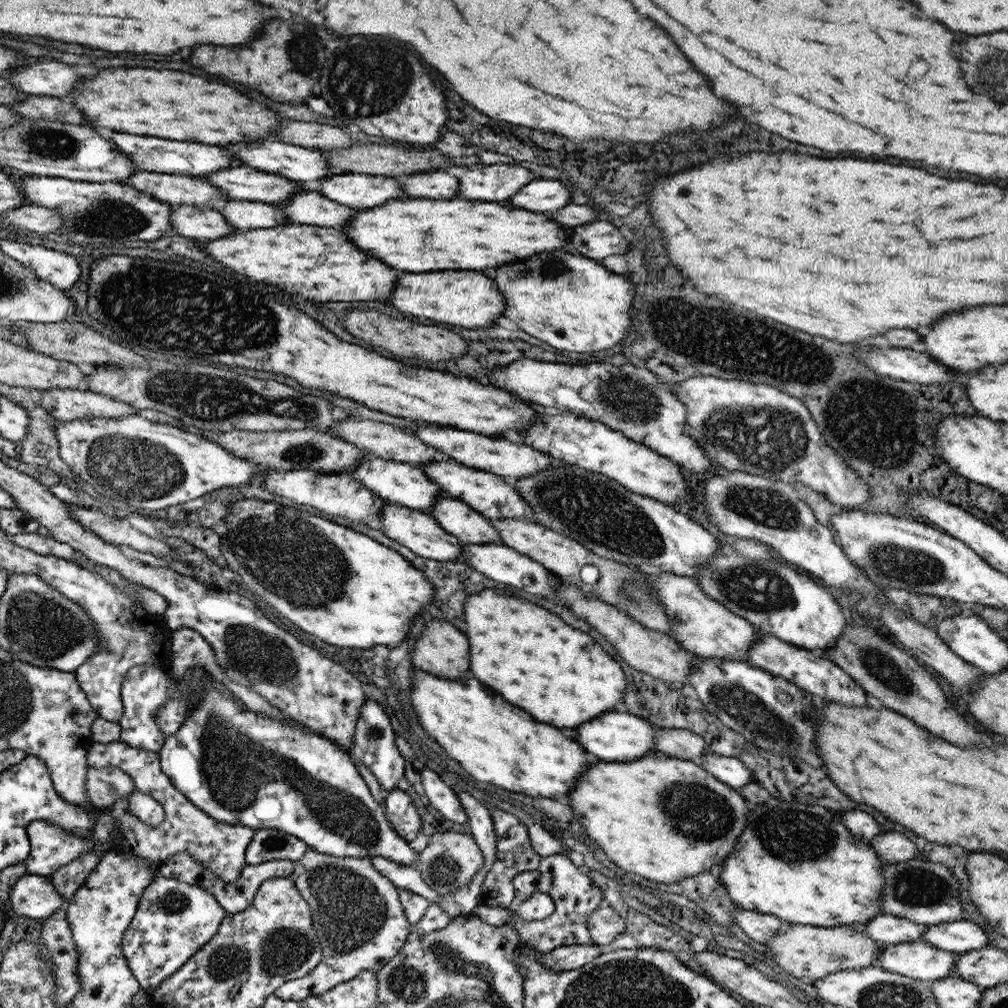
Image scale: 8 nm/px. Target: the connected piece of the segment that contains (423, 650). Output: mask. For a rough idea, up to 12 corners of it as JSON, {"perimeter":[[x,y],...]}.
{"perimeter":[[434,618],[416,638],[415,669],[466,680],[468,640]]}

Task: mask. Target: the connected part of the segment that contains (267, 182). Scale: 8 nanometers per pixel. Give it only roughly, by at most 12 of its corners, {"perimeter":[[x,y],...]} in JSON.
{"perimeter":[[234,166],[203,175],[231,200],[280,204],[307,185]]}

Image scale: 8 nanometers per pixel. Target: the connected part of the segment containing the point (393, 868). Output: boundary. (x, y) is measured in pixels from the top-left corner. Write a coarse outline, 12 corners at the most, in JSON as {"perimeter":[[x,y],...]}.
{"perimeter":[[370,856],[378,872],[399,889],[439,905],[439,894],[424,882],[414,865],[400,866],[382,856]]}

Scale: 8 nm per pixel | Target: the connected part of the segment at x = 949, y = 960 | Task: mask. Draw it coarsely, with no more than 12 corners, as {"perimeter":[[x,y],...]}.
{"perimeter":[[890,944],[872,963],[928,982],[950,977],[954,953]]}

